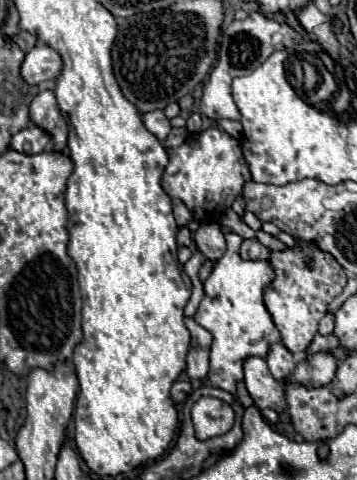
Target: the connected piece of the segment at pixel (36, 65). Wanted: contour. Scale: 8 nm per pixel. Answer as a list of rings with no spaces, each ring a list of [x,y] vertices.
[[[37,44],[23,58],[19,74],[27,84],[33,86],[33,84],[55,80],[59,76],[59,70],[61,70],[59,54],[53,48],[47,48],[45,44]]]

